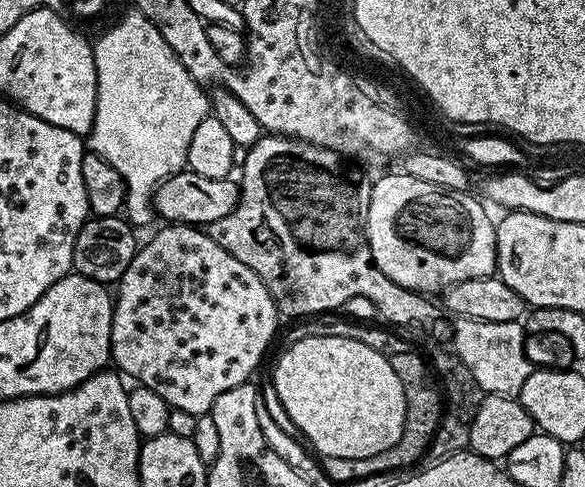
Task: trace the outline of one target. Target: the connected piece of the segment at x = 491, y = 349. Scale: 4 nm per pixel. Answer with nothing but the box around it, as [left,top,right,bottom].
[451,318,531,395]

